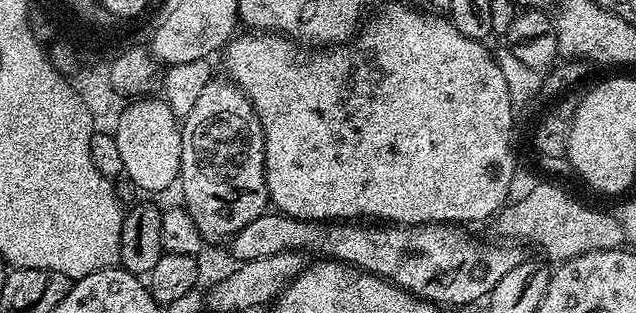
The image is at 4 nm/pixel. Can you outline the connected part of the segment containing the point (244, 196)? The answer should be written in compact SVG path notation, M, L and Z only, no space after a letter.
M228 79L207 83L188 107L181 125L179 187L183 204L206 243L228 241L269 206L264 134L251 102Z

